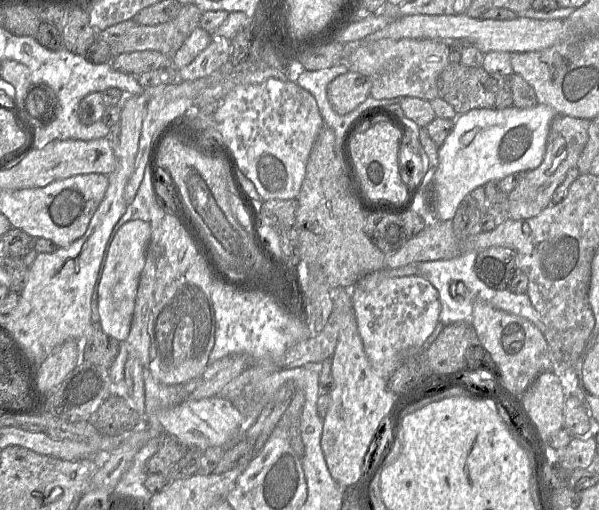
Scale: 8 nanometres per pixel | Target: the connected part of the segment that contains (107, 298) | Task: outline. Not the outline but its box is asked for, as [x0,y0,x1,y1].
[98,220,151,342]

